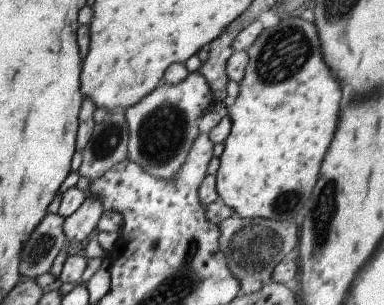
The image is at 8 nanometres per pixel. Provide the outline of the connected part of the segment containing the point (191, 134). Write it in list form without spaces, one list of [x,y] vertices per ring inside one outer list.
[[[198,72],[188,73],[178,84],[160,81],[156,88],[125,111],[127,159],[153,177],[170,181],[188,156],[199,133],[197,120],[208,111],[222,112],[227,101],[215,103],[206,79]]]

